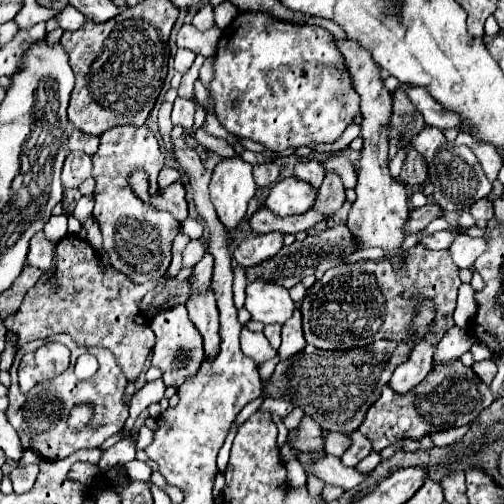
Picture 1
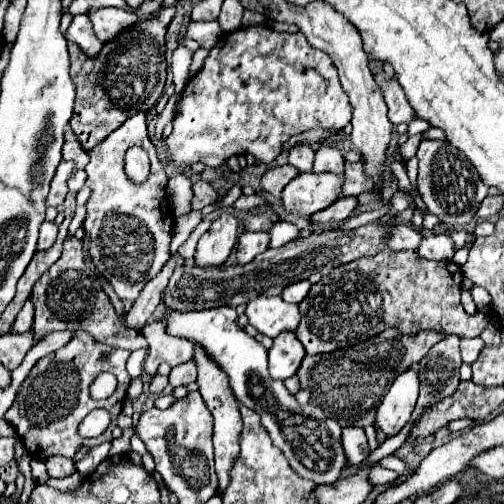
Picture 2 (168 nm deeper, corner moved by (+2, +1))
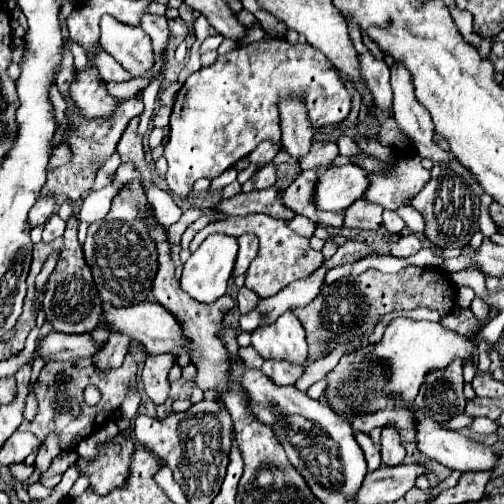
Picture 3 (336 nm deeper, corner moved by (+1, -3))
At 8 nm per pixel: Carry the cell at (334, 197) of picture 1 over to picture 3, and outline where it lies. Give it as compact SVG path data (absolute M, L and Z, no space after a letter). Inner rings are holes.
M315 140L309 148L309 154L299 160L299 166L303 170L309 170L309 168L321 170L321 168L331 166L331 162L337 154L339 154L339 150L337 150L335 140Z

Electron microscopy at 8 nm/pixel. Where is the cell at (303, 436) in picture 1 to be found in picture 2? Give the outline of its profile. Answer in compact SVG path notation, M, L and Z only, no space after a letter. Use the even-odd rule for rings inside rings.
M220 306L184 314L166 308L166 318L170 334L180 334L184 338L190 338L192 342L198 342L208 350L208 354L212 354L212 358L216 358L216 362L230 378L234 396L240 400L240 404L260 414L274 446L282 450L300 478L312 480L316 484L334 484L338 480L342 466L346 466L346 458L340 446L338 422L326 418L324 412L312 404L300 406L296 398L288 394L282 382L268 378L268 350L238 326L238 314L234 308Z

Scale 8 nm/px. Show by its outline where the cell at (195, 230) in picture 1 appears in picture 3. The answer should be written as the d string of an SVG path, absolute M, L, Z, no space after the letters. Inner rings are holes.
M273 162L266 164L260 169L255 178L255 189L265 189L275 184L276 182L276 167Z

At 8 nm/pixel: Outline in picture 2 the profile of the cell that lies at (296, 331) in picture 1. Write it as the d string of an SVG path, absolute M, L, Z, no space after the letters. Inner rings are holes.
M282 332L274 338L274 346L268 350L268 372L272 380L286 380L296 374L302 358L304 346L300 346L294 332Z

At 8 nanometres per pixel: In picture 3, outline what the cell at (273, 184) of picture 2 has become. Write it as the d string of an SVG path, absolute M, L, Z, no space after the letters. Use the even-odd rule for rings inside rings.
M303 170L297 180L283 192L283 204L291 208L295 214L307 216L315 224L327 226L343 226L345 212L321 212L313 204L313 194L317 186L317 170Z

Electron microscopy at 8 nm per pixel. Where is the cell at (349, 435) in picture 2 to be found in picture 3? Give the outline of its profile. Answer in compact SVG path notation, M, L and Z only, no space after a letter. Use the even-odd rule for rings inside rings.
M357 432L355 434L357 438L357 444L361 444L363 452L365 452L365 460L369 464L369 472L375 472L379 466L381 466L381 454L379 454L379 448L371 442L371 438L363 432Z

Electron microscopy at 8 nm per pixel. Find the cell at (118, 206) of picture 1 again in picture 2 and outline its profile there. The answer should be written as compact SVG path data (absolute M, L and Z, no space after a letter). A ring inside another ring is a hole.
M130 116L118 130L104 138L90 150L90 162L86 164L86 186L92 188L92 196L86 202L86 234L92 238L90 254L96 270L108 278L122 300L134 302L144 284L154 278L170 258L170 238L174 214L166 198L168 176L158 160L156 148L148 138L146 116ZM130 146L140 146L148 152L152 170L144 184L132 184L124 174L124 154Z

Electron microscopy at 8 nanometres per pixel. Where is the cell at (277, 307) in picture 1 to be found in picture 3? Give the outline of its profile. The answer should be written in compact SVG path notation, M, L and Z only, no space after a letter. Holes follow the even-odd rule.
M293 312L281 314L273 326L259 326L253 332L251 346L265 360L287 360L291 364L307 360L305 330Z

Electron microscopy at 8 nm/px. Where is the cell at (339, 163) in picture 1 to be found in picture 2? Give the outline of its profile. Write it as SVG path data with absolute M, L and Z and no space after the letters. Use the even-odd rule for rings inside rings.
M346 162L346 172L344 172L344 184L342 184L342 194L344 196L358 196L362 192L370 192L372 182L364 176L362 172L362 162Z

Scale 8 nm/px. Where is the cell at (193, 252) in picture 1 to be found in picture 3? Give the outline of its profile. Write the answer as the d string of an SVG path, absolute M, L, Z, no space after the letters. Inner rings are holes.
M249 214L249 216L233 216L233 220L219 220L219 222L211 222L209 226L205 226L203 230L199 230L191 242L191 252L195 252L201 242L209 236L209 234L233 234L233 236L241 236L247 232L253 232L259 238L259 254L257 254L257 268L249 268L245 274L245 286L249 290L253 290L259 298L269 298L273 294L277 294L281 288L285 288L289 282L293 280L301 280L301 278L309 278L313 272L317 272L323 264L323 254L315 252L309 246L309 238L303 238L299 234L295 234L285 222L275 220L271 216L265 214Z

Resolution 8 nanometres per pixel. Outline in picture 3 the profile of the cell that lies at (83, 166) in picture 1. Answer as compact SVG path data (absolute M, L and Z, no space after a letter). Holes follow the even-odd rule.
M51 196L49 198L39 198L35 202L35 206L29 210L29 228L45 224L47 218L51 216L53 208L55 208L55 198L51 198Z

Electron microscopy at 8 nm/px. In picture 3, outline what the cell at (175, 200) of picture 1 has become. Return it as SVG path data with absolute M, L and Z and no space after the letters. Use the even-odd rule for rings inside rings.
M275 184L265 190L253 190L249 194L237 194L229 200L221 200L217 204L217 210L221 210L227 216L247 216L247 214L267 214L271 218L289 222L293 218L293 212L283 204L281 200L283 186Z

